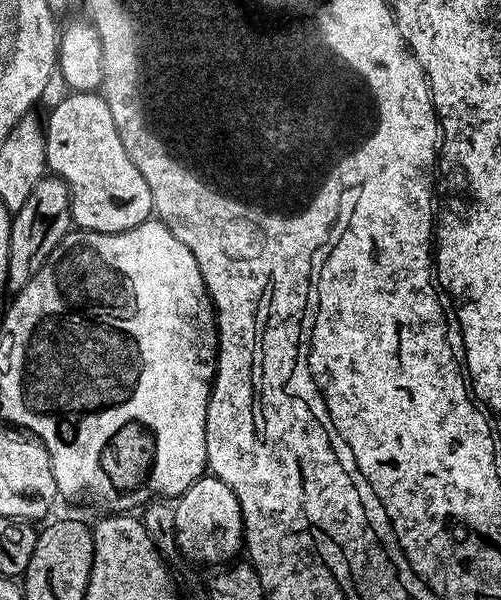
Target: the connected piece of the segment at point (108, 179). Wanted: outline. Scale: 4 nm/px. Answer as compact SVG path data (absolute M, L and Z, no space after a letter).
M72 91L48 116L45 116L45 154L48 169L64 180L71 195L71 223L84 232L124 232L141 226L152 219L155 203L149 194L149 182L141 178L141 170L133 166L127 148L121 142L121 134L113 122L113 114L107 101L98 91Z

